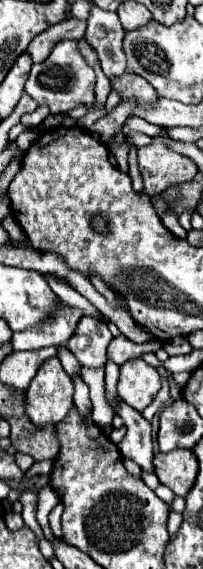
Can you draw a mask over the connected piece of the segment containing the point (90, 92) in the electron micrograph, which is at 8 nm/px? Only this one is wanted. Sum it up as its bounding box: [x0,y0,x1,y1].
[25,39,107,131]

